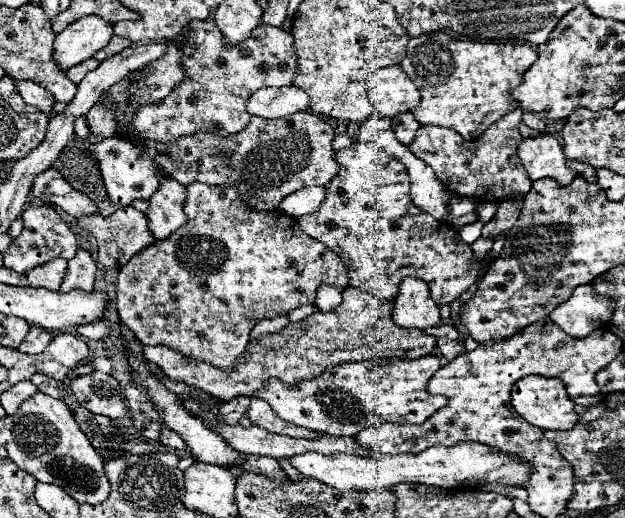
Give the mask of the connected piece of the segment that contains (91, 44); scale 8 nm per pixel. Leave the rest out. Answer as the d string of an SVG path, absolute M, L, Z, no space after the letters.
M84 16L72 22L56 36L54 60L60 68L68 70L86 58L92 58L114 36L114 26L104 22L102 16Z

